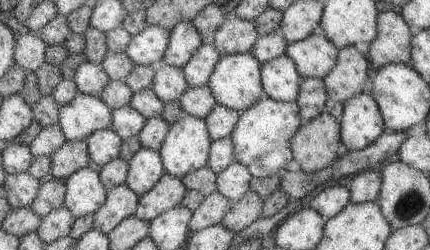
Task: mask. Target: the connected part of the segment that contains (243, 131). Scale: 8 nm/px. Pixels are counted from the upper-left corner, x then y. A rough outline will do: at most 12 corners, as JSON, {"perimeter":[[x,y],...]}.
{"perimeter":[[259,98],[229,133],[252,178],[281,174],[298,106]]}

